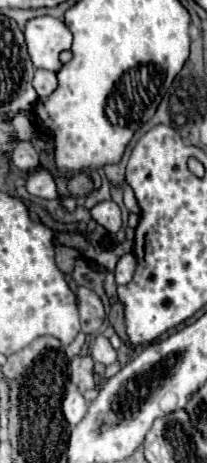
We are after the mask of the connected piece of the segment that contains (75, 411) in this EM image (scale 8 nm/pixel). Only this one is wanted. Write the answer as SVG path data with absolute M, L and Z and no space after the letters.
M70 390L64 400L62 400L62 412L68 420L70 426L76 426L84 416L86 416L86 410L88 410L88 402L84 400L82 392L78 390Z

